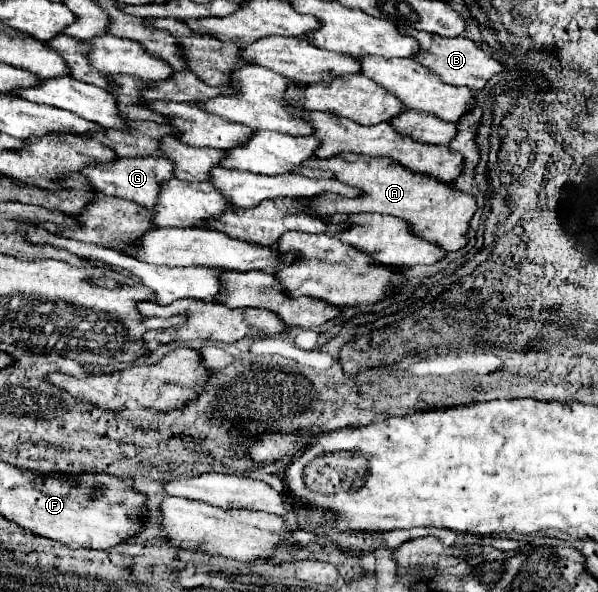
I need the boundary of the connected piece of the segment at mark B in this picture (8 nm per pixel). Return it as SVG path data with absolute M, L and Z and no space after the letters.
M401 28L401 34L405 36L413 36L419 42L419 50L413 56L419 64L423 64L425 68L433 70L433 74L437 74L441 78L441 82L451 84L451 86L467 86L471 90L479 90L487 84L487 80L501 72L501 64L497 60L493 60L491 56L487 56L473 40L469 38L441 38L439 34L429 34L429 32L417 32L413 28Z

